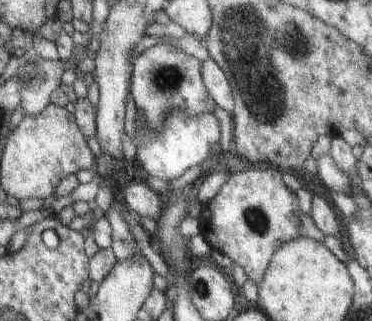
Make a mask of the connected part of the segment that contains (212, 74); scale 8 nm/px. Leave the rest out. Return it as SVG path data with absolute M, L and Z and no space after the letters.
M212 58L203 62L203 80L209 94L214 98L218 107L230 114L236 113L237 102L233 94L233 84L220 64Z

